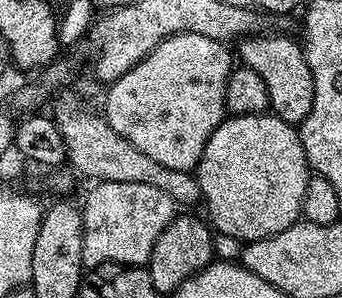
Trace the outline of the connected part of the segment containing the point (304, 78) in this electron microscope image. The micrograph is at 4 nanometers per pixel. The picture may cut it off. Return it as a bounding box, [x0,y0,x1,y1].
[238,33,313,125]

